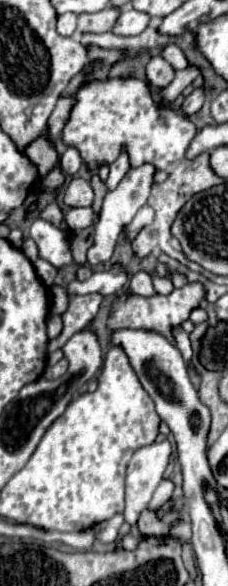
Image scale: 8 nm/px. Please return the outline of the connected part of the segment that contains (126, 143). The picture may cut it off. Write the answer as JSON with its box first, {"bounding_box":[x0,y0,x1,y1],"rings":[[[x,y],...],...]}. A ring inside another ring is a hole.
{"bounding_box":[63,77,197,171],"rings":[[[135,77],[89,81],[75,93],[75,99],[77,103],[63,129],[63,143],[77,147],[91,171],[101,163],[113,163],[121,149],[129,153],[131,167],[151,163],[157,169],[165,169],[185,159],[187,147],[197,133],[185,115],[157,105],[147,83]]]}

